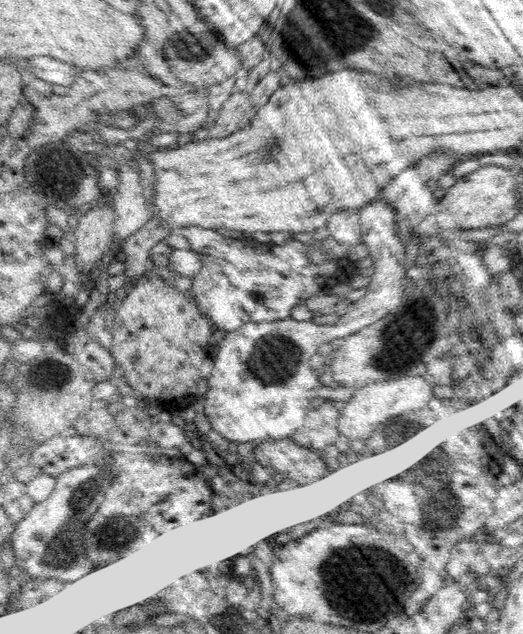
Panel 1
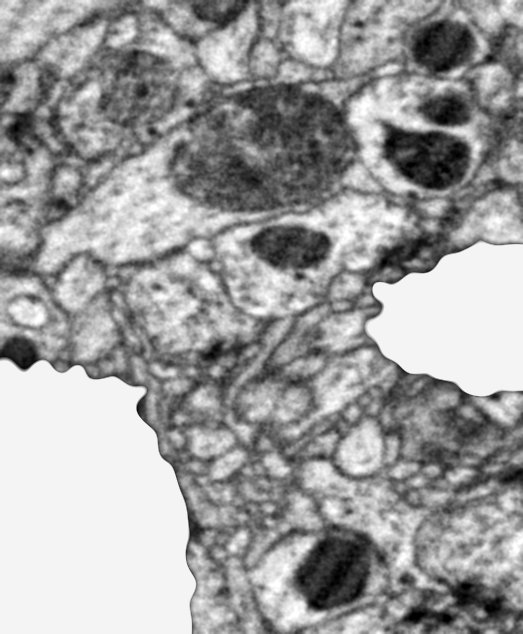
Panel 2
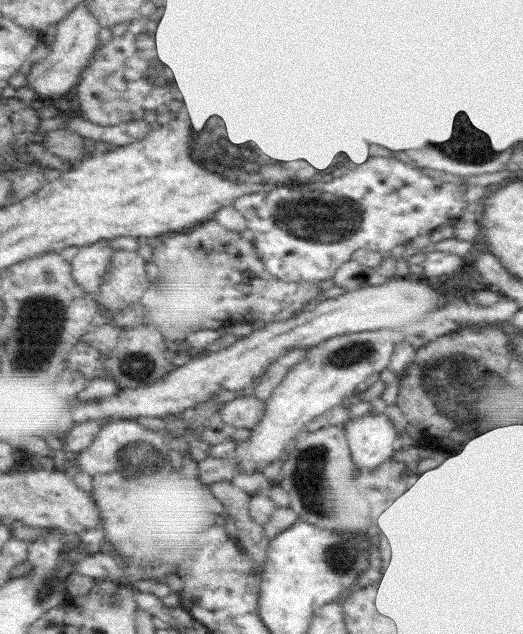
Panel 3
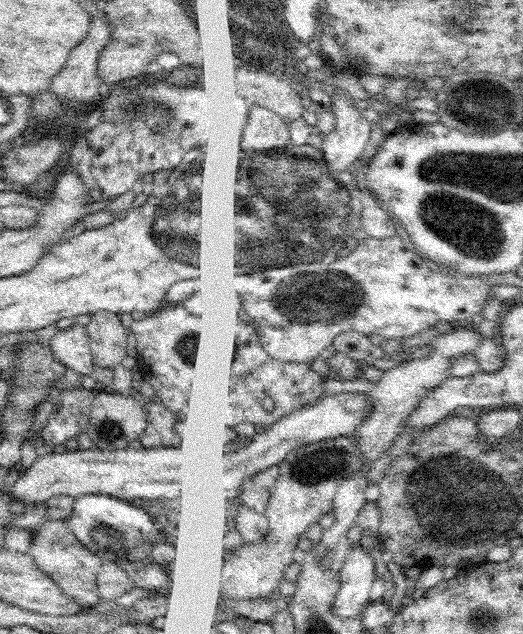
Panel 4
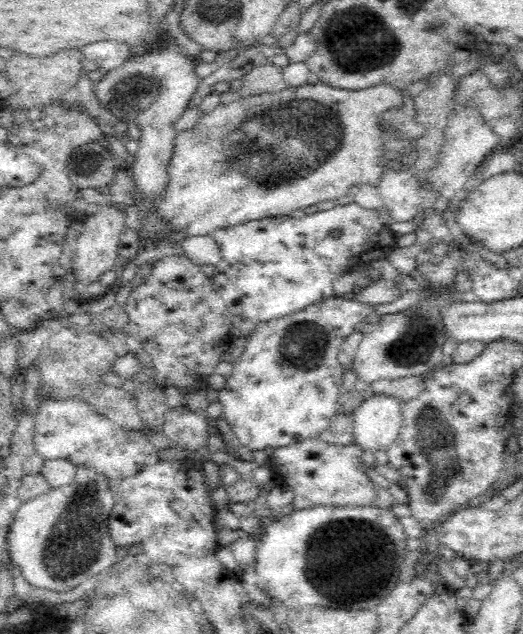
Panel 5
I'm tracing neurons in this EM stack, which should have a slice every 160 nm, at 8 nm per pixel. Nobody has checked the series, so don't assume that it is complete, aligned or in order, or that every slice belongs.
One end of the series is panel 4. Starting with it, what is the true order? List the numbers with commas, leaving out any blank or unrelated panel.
4, 3, 2, 5, 1

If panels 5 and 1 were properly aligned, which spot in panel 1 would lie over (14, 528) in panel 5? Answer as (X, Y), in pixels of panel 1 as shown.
(4, 540)

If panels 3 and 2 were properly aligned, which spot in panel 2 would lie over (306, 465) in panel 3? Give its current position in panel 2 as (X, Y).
(288, 493)

